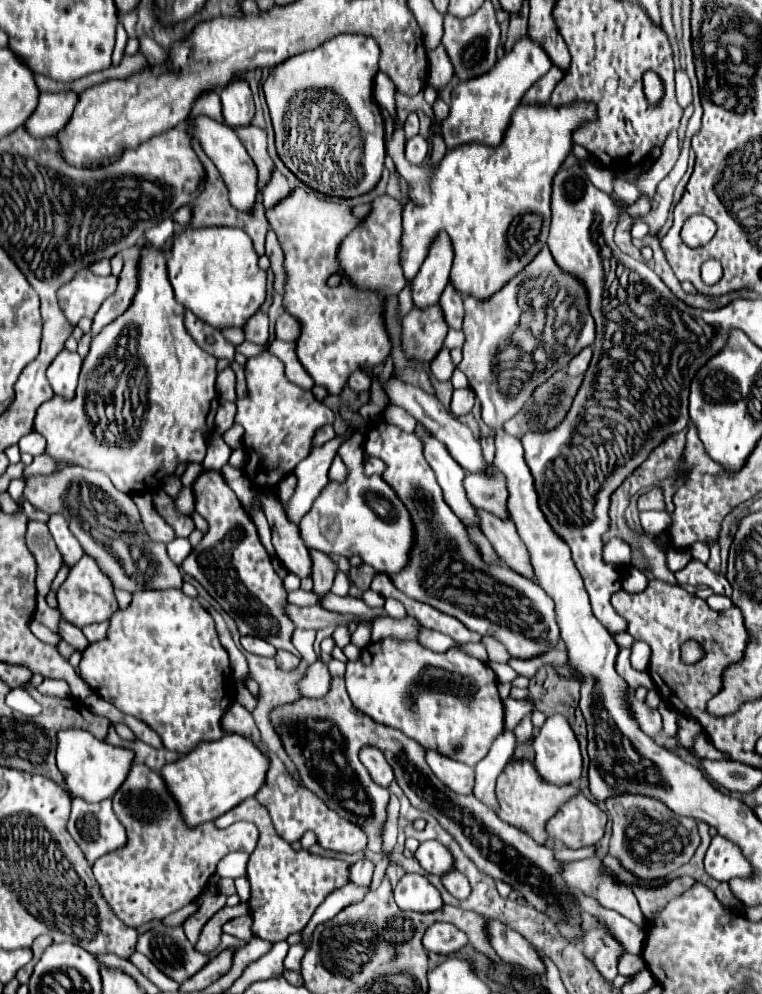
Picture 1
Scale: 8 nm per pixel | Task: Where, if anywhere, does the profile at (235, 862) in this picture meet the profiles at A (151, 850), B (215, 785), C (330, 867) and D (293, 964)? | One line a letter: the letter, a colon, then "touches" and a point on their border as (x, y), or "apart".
A: touches (229, 853)
B: apart
C: touches (246, 865)
D: apart

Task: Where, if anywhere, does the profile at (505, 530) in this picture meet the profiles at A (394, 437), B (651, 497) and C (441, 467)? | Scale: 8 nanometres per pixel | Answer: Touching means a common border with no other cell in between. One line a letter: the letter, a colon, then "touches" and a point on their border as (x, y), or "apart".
A: touches (519, 573)
B: apart
C: touches (477, 518)

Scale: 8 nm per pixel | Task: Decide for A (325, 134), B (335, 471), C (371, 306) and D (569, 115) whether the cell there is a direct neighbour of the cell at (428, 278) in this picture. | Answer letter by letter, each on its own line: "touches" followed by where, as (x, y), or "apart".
A: apart
B: apart
C: apart
D: touches (428, 250)

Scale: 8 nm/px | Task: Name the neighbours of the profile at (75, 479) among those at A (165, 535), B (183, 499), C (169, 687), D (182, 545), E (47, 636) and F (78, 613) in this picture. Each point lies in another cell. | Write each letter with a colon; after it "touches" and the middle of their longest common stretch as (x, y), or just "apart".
A: touches (142, 523)
B: apart
C: touches (156, 588)
D: touches (170, 557)
E: apart
F: touches (101, 569)

